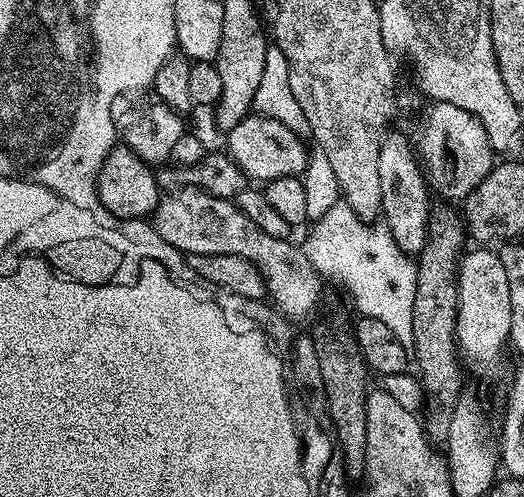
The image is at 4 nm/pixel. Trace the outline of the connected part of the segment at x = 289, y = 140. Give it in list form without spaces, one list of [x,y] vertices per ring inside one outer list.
[[[260,115],[244,117],[235,123],[233,129],[228,130],[227,137],[228,156],[253,183],[266,183],[284,177],[300,178],[305,172],[305,166],[309,164],[311,153],[310,150],[305,150],[305,145],[301,142],[304,141],[302,134],[291,131],[291,127],[279,123],[279,119]]]

